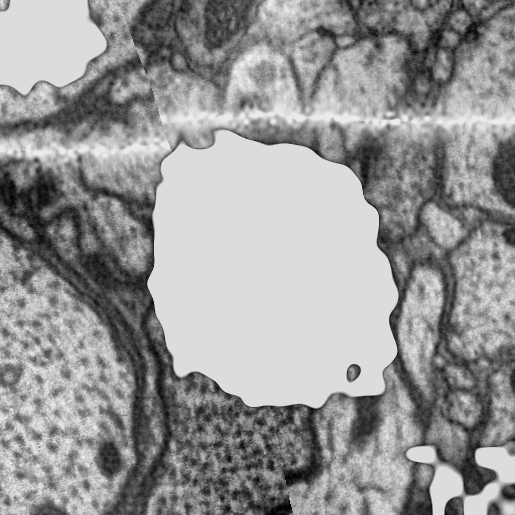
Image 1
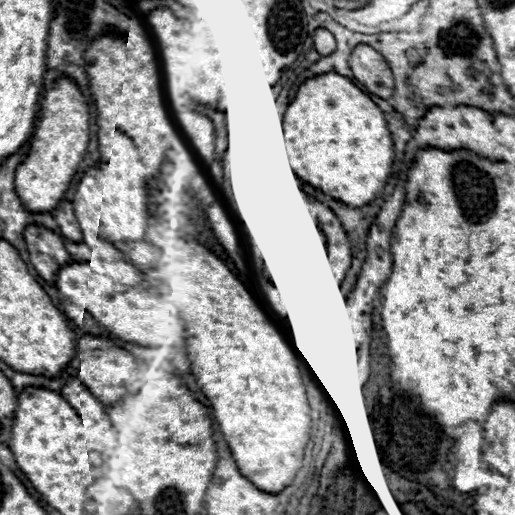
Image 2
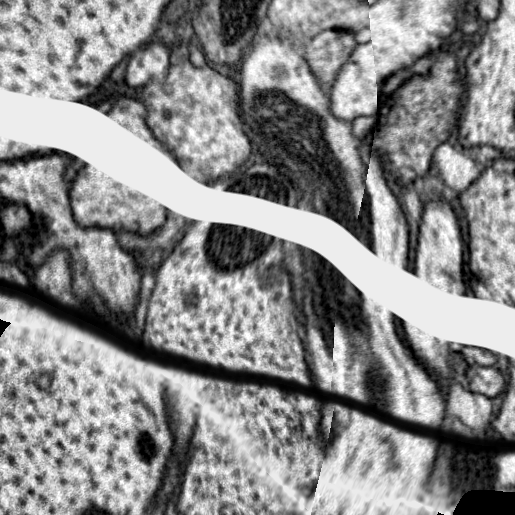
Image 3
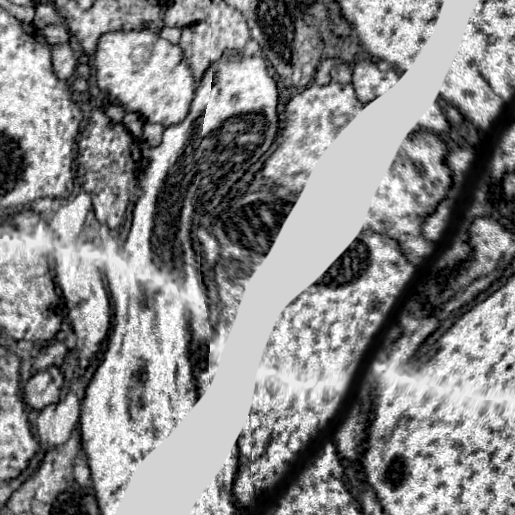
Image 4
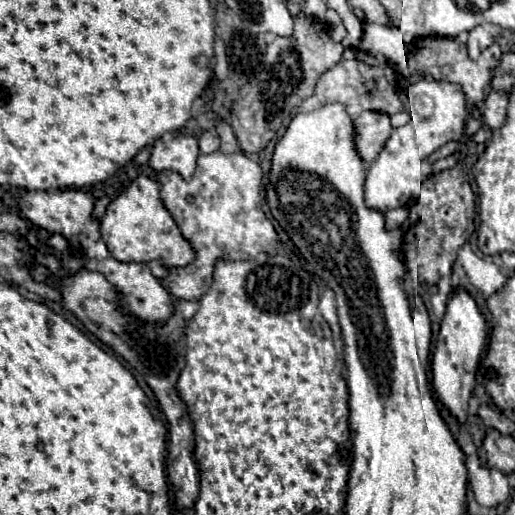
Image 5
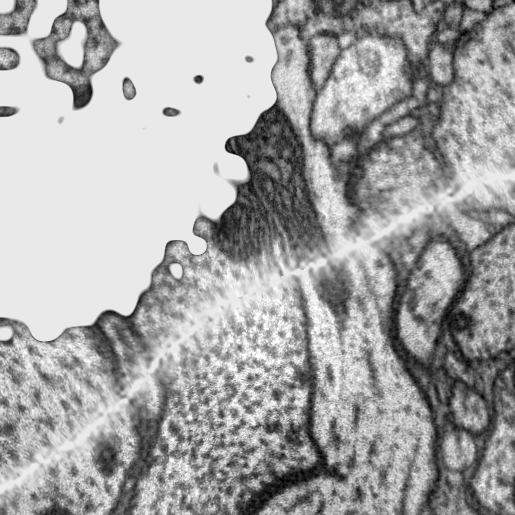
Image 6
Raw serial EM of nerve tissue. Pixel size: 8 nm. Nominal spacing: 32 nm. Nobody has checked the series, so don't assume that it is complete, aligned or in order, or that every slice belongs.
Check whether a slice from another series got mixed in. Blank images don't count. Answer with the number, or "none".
2

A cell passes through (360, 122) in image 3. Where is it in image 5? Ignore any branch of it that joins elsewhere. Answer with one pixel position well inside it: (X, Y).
(395, 219)

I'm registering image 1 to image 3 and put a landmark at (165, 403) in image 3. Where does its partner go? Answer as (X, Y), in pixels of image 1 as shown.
(136, 418)

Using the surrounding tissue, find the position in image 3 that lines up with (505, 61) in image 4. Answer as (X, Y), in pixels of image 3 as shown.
(53, 42)

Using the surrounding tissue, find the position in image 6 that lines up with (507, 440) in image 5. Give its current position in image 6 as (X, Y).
(473, 396)

